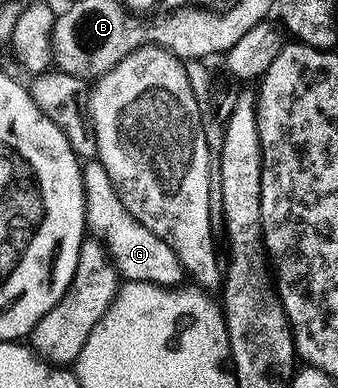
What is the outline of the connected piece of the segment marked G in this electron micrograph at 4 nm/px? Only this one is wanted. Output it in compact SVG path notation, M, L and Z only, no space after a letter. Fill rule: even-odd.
M97 158L88 159L84 164L87 165L82 165L81 171L87 219L85 228L98 243L106 248L107 255L111 257L111 263L115 265L116 273L127 282L136 280L164 286L182 285L185 271L177 254L163 238L153 234L148 227L133 218L133 214L129 214L113 186L113 178L109 178L109 170L105 170L105 166Z

